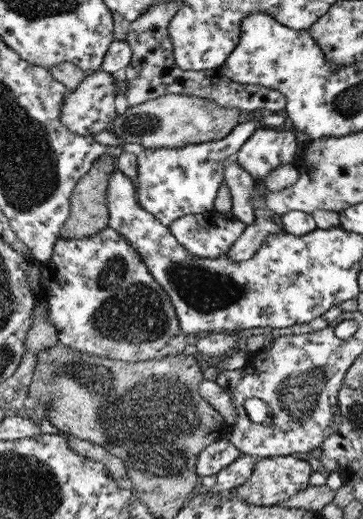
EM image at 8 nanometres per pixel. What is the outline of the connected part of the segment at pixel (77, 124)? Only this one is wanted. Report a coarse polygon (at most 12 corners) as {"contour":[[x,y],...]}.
{"contour":[[100,69],[61,104],[63,127],[83,136],[118,114],[116,74]]}

